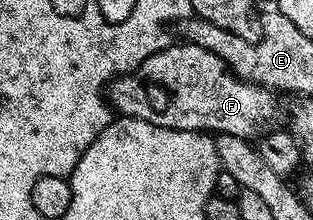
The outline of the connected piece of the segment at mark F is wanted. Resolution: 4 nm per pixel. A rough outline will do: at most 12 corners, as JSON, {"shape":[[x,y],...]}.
{"shape":[[171,42],[108,85],[161,128],[257,137],[277,95]]}

